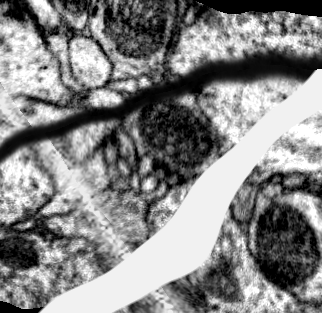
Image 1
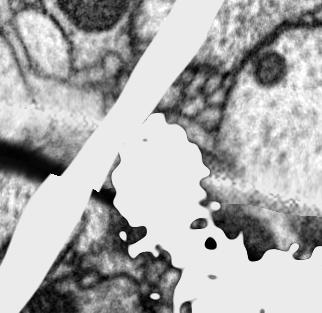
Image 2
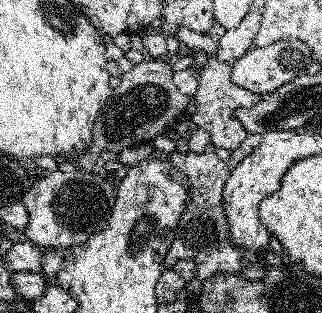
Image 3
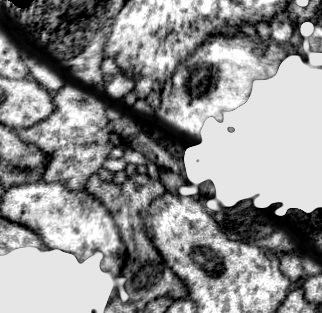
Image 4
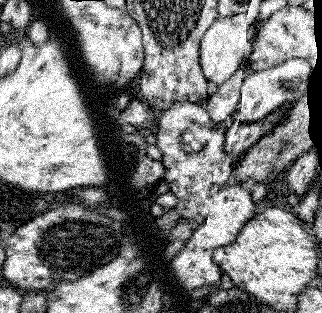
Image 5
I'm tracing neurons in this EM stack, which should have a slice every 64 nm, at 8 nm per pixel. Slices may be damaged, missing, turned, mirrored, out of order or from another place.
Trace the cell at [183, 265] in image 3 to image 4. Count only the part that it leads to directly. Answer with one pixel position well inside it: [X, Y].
[153, 310]

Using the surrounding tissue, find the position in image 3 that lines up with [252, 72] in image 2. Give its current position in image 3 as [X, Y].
[80, 26]

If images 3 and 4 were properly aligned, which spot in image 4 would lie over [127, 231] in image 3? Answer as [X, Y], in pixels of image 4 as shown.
[214, 247]

